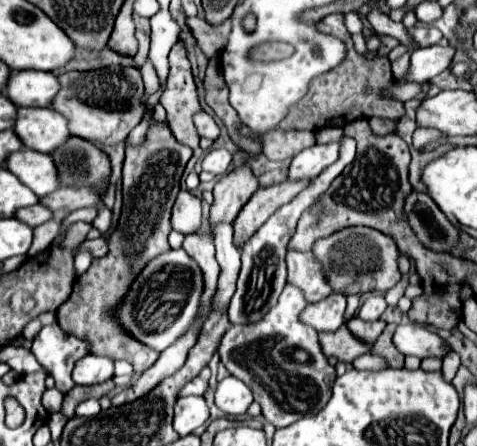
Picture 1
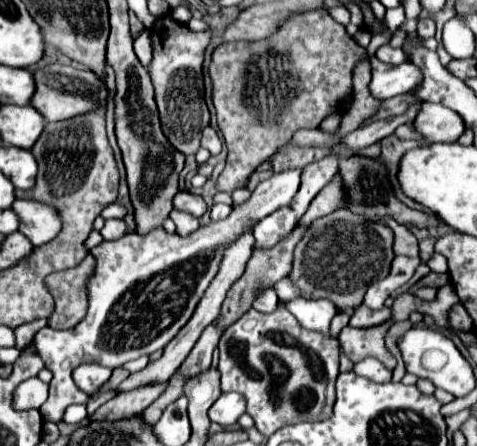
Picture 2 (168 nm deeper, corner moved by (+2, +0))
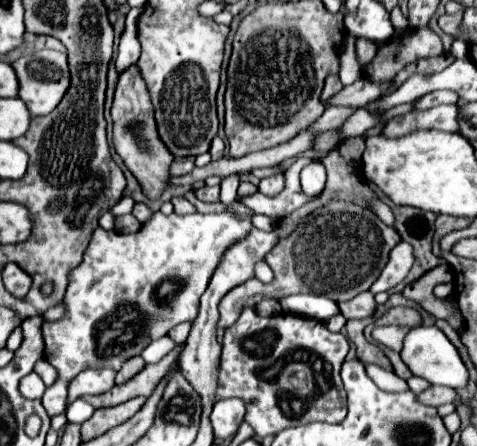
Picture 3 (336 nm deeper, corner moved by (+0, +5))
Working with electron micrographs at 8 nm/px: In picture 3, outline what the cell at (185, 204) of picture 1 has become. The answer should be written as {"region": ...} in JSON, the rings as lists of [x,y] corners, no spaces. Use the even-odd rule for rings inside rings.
{"region":[[[202,186],[200,190],[196,190],[196,198],[202,200],[202,202],[218,202],[218,192],[220,188],[218,186]]]}

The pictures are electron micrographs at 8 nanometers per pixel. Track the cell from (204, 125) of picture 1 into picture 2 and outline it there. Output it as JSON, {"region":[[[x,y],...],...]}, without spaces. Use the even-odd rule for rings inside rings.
{"region":[[[212,127],[204,129],[204,133],[202,133],[202,147],[208,149],[212,155],[218,155],[220,153],[222,143],[220,143],[220,139],[218,139],[218,135],[216,135],[216,131]]]}

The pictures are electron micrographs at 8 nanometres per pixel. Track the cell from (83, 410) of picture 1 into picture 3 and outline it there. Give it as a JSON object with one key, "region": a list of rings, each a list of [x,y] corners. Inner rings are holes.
{"region":[[[76,398],[76,400],[66,408],[66,418],[68,418],[68,422],[82,424],[84,420],[88,420],[88,418],[92,416],[92,412],[94,412],[94,408],[92,408],[86,400]]]}

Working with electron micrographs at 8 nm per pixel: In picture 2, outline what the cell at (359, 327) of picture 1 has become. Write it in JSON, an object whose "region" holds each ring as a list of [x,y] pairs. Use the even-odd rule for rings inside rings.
{"region":[[[364,303],[358,305],[354,309],[354,315],[350,317],[350,325],[352,327],[374,327],[378,323],[384,323],[386,319],[390,319],[390,309],[382,307],[382,309],[370,309]]]}

